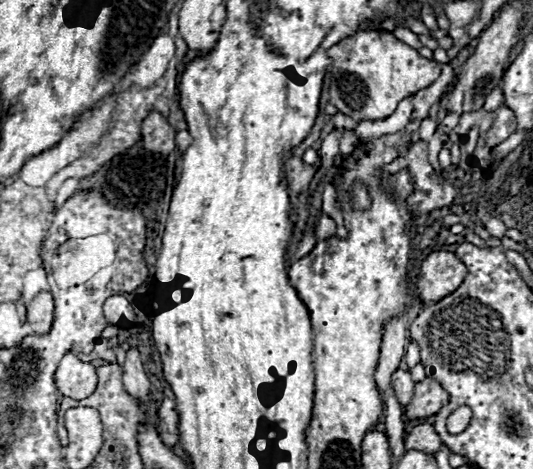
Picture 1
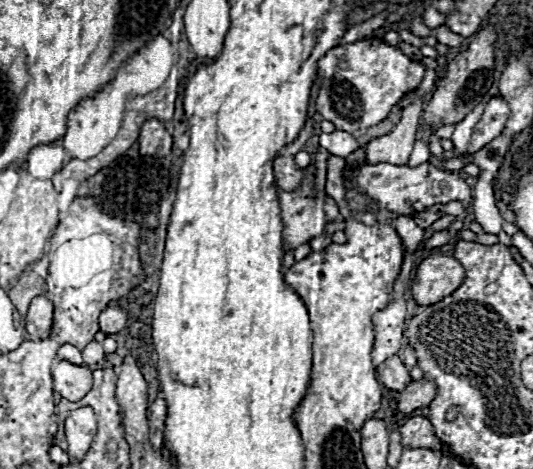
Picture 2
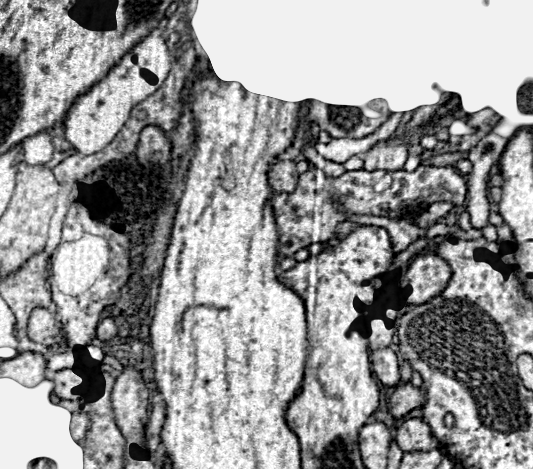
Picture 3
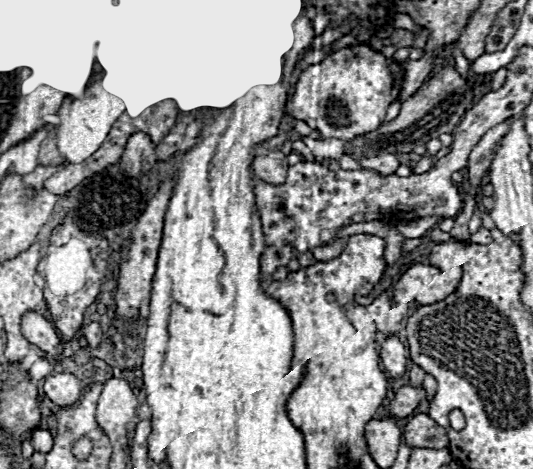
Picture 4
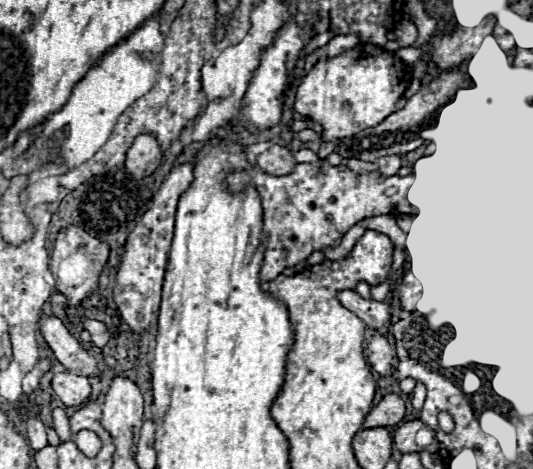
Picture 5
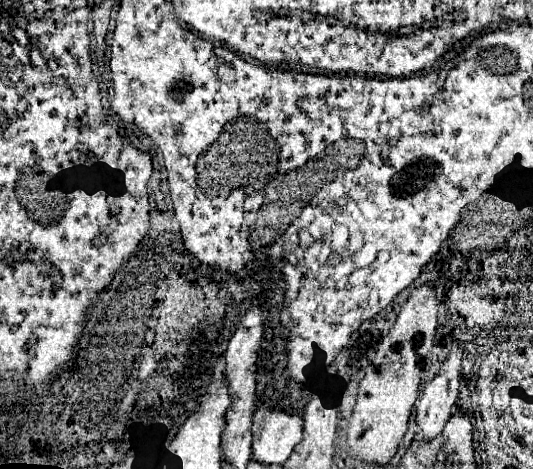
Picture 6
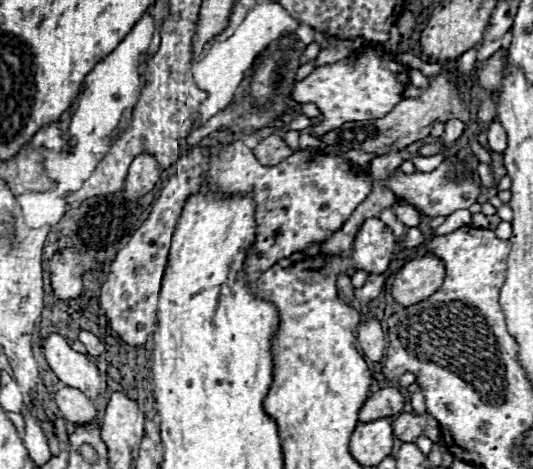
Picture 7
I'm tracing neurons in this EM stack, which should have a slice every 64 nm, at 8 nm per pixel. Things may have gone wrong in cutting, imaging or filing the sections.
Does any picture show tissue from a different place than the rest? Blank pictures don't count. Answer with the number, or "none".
6

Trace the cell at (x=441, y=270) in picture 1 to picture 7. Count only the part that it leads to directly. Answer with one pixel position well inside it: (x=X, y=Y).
(x=416, y=281)

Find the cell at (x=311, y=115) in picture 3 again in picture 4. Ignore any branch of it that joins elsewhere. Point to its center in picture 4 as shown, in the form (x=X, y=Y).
(x=347, y=95)

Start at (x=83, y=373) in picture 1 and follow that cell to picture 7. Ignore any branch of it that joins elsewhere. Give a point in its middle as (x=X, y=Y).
(x=74, y=407)

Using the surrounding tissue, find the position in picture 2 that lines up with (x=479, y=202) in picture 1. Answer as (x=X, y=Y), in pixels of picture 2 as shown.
(x=480, y=197)

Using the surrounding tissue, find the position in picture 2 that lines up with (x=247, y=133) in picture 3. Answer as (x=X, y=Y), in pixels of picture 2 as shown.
(x=246, y=124)

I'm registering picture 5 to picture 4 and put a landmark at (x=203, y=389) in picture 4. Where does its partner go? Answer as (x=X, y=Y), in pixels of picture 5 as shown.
(x=212, y=384)

